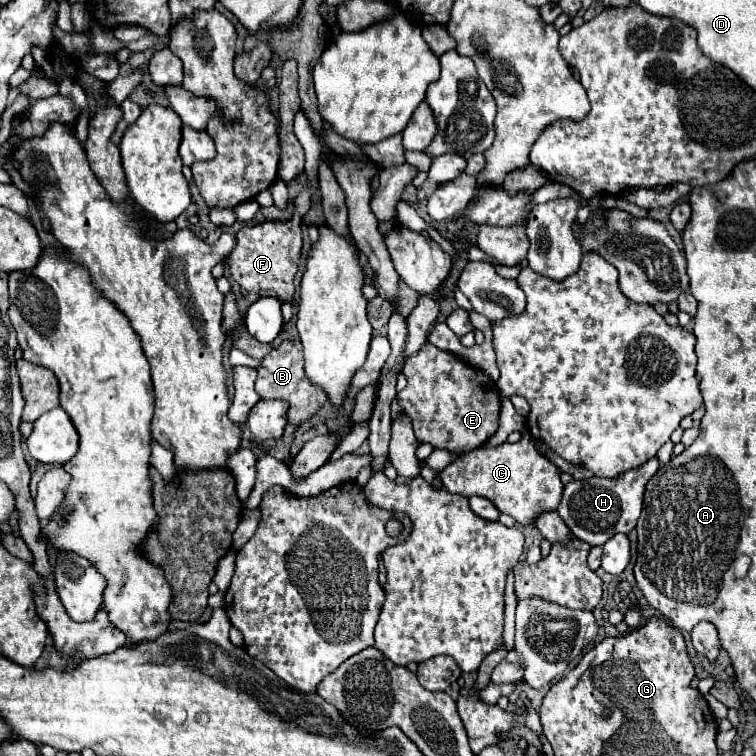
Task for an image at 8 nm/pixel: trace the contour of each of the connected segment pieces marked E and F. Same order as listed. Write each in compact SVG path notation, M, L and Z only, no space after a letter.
M432 343L424 345L424 349L416 353L416 357L410 357L402 373L406 375L408 385L404 391L396 395L396 399L400 401L402 411L406 411L412 417L412 425L418 441L428 441L430 445L448 451L472 451L484 445L494 435L500 415L500 395L498 395L498 387L486 373L470 367L464 361L458 361L452 353L442 351Z
M264 221L254 227L242 227L236 233L236 245L226 257L232 279L246 291L272 291L280 301L294 299L294 275L302 251L300 221Z

